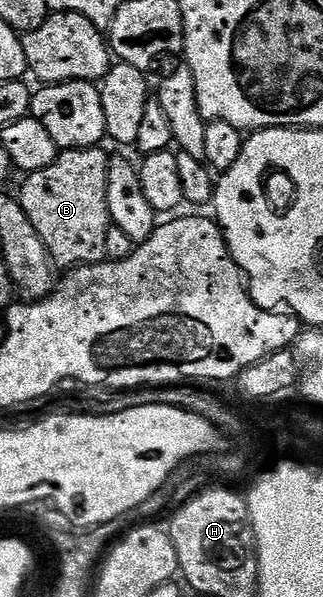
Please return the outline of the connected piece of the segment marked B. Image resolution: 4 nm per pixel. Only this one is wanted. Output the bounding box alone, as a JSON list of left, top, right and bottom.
[20,146,112,269]

